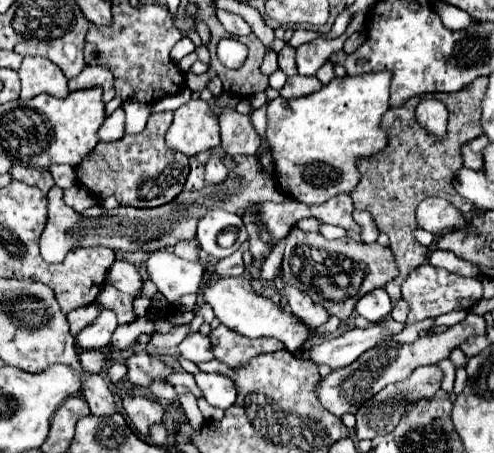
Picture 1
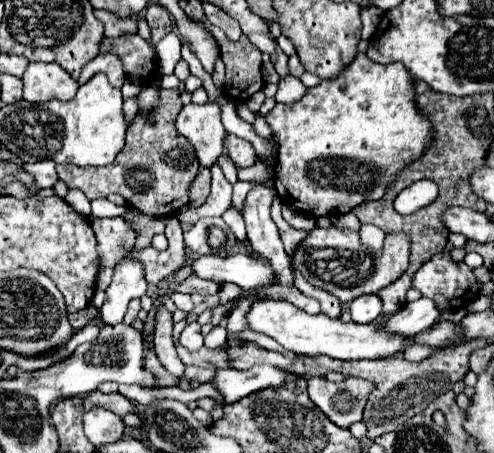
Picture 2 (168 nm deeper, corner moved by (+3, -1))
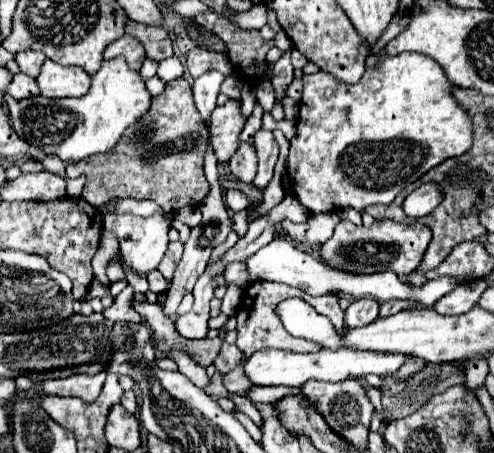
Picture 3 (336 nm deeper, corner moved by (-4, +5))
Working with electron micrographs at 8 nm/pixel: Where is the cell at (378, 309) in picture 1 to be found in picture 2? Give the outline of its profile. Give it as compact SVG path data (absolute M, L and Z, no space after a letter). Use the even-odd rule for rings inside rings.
M362 294L352 300L350 314L352 314L352 322L370 324L378 320L378 316L382 316L382 304L376 294Z

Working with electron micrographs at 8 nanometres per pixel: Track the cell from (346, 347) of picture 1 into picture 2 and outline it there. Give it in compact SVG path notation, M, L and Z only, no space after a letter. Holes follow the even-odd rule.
M420 298L416 302L408 302L396 316L390 316L384 322L388 332L404 332L404 336L416 336L416 332L424 332L432 328L440 318L438 306L430 298Z

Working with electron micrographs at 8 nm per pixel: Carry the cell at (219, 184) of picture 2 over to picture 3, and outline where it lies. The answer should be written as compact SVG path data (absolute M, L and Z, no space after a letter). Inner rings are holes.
M227 190L225 192L225 204L231 212L239 212L239 210L245 210L249 206L249 200L241 190Z

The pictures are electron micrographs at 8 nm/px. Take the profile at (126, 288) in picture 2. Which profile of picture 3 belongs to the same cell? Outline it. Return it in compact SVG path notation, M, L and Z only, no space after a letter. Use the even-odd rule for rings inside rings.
M157 212L149 218L141 218L135 214L107 214L103 216L103 226L107 232L113 232L117 236L121 258L129 266L129 270L133 270L137 276L147 276L151 270L159 266L169 244L167 232L171 228L171 224L165 220L163 214Z

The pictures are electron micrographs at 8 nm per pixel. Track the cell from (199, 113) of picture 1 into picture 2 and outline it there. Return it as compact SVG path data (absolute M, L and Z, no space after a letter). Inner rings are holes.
M188 104L182 108L176 120L176 128L182 136L186 136L194 148L196 156L200 160L200 166L212 166L216 164L218 156L222 154L224 136L226 130L220 122L220 108L218 104Z

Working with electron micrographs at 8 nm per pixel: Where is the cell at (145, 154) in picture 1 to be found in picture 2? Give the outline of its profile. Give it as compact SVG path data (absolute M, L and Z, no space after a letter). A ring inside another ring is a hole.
M160 88L160 102L150 110L148 118L138 114L134 122L128 126L126 144L116 156L116 160L108 166L88 166L80 168L74 164L58 164L58 178L64 180L70 188L78 188L86 194L88 200L106 198L110 194L120 194L130 206L138 208L148 216L170 218L182 206L188 204L188 192L194 178L200 172L200 164L194 152L194 146L178 134L174 122L182 110L180 90L164 90Z

